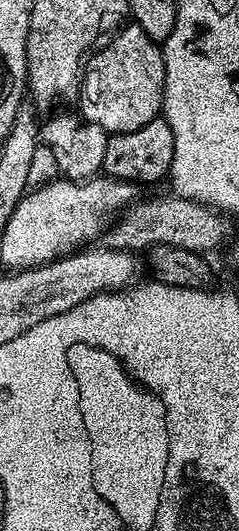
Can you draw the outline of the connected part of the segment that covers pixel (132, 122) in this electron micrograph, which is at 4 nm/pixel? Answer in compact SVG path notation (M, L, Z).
M133 21L114 32L109 42L111 44L104 51L96 50L86 60L77 92L78 114L86 122L116 135L141 129L141 125L149 125L149 121L160 118L163 110L165 61L162 46Z

